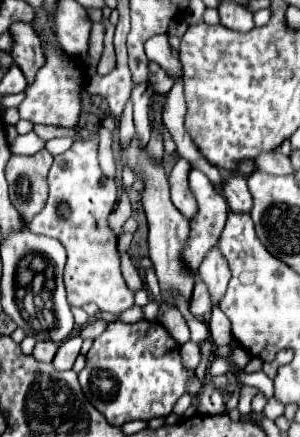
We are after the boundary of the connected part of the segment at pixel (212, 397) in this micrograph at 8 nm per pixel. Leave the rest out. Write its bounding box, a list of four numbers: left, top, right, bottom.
[199,384,225,414]

